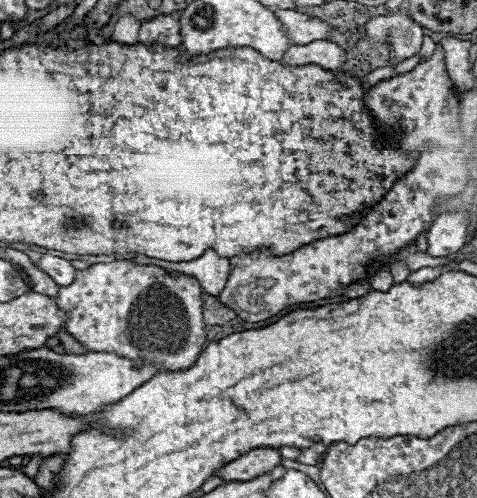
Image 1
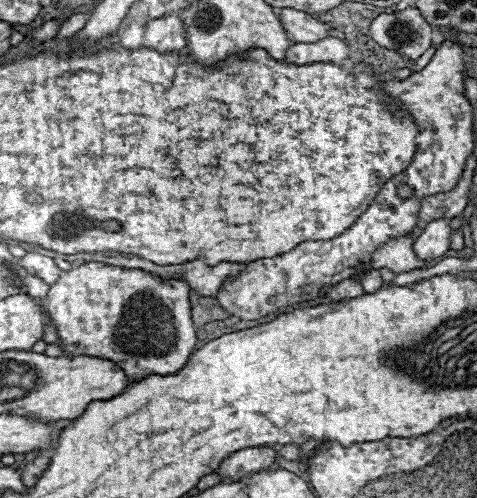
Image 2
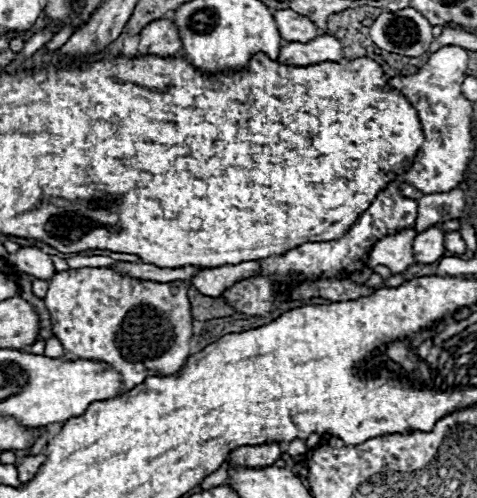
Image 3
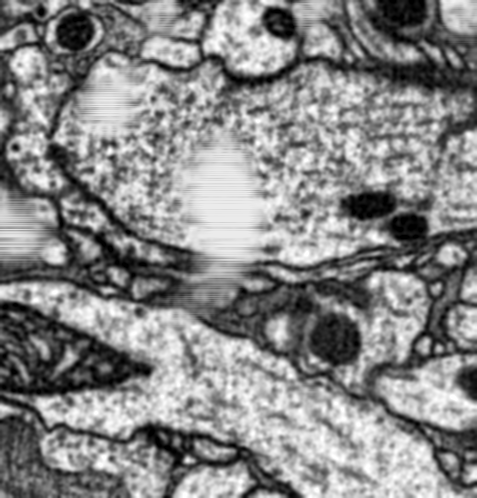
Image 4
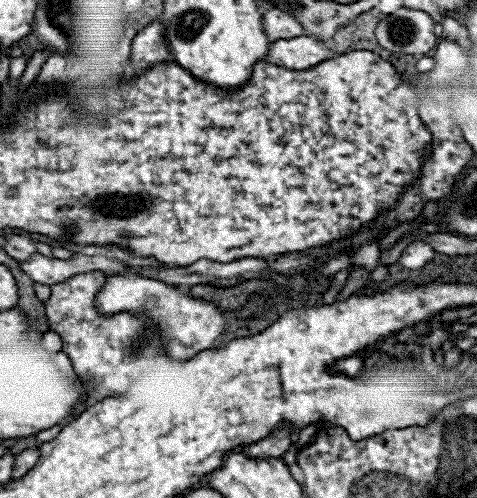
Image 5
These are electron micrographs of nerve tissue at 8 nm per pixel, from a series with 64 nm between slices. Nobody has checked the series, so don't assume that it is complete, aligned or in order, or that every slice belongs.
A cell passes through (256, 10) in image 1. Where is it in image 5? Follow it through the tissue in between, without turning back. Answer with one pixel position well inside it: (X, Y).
(218, 35)

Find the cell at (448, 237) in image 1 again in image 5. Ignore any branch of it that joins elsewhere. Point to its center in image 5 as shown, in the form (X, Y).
(417, 255)

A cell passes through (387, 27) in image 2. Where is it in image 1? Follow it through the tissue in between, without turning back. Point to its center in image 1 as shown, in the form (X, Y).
(399, 30)

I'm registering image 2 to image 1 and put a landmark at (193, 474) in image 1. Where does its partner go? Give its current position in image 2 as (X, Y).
(184, 475)

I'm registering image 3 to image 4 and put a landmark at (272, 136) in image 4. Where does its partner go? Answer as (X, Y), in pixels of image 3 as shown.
(204, 136)

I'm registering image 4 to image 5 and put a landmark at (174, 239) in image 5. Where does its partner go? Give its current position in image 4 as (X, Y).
(302, 239)

